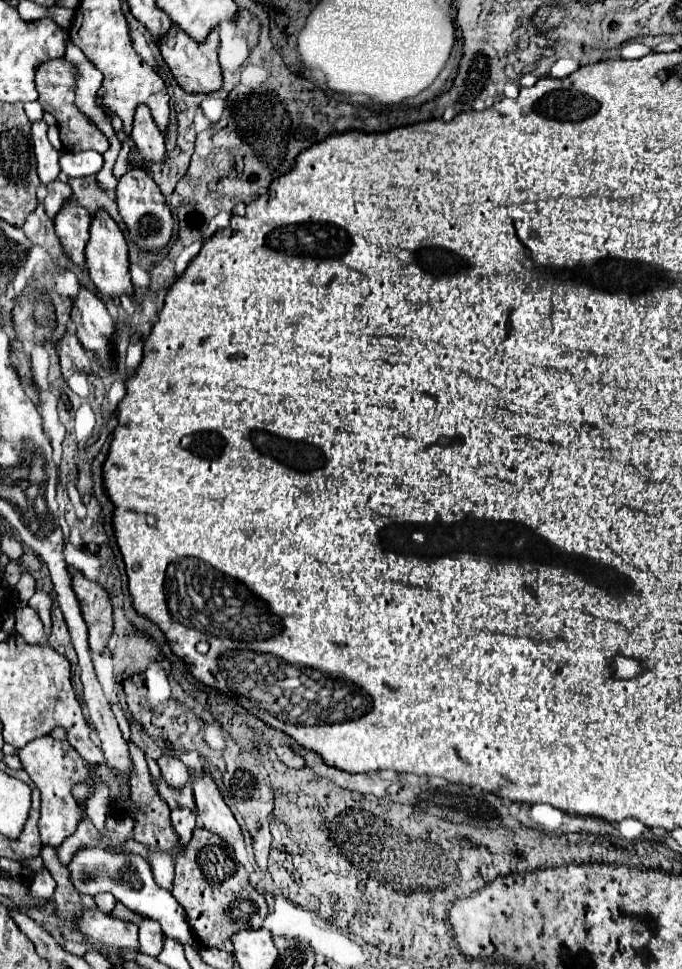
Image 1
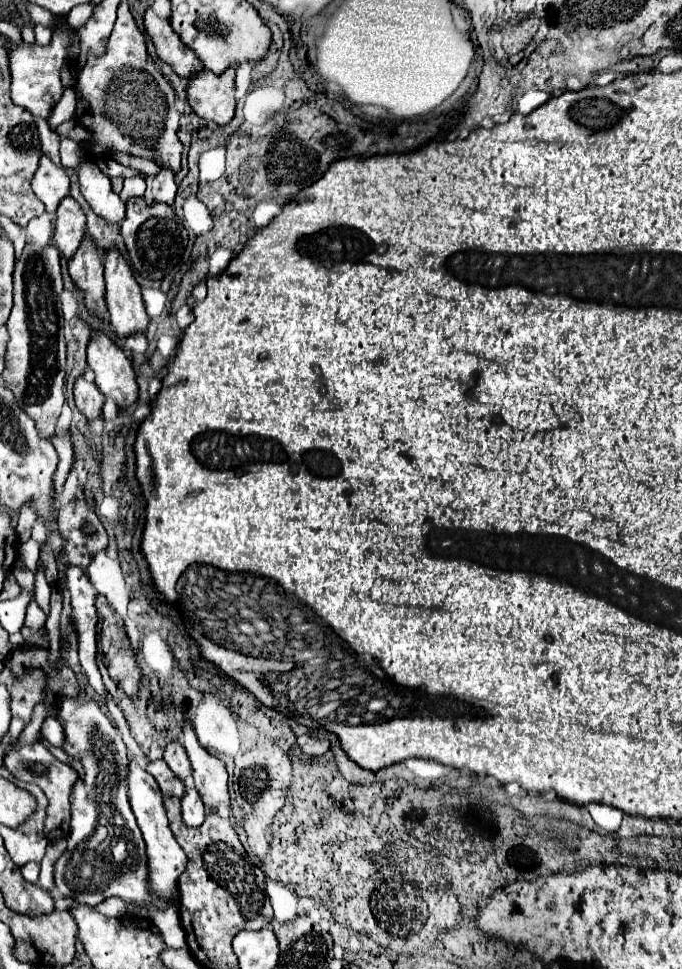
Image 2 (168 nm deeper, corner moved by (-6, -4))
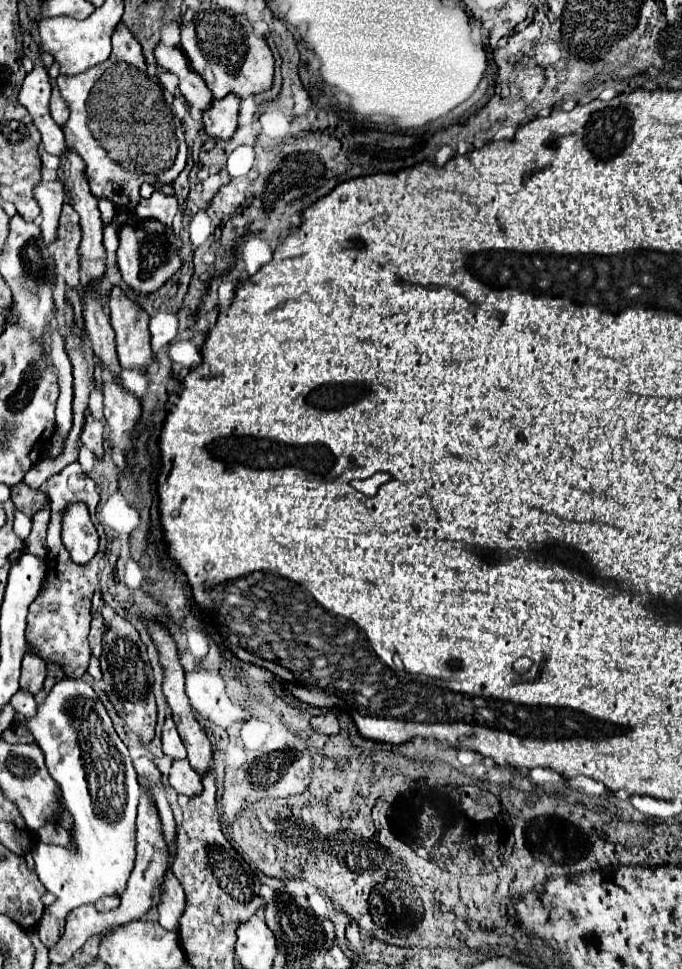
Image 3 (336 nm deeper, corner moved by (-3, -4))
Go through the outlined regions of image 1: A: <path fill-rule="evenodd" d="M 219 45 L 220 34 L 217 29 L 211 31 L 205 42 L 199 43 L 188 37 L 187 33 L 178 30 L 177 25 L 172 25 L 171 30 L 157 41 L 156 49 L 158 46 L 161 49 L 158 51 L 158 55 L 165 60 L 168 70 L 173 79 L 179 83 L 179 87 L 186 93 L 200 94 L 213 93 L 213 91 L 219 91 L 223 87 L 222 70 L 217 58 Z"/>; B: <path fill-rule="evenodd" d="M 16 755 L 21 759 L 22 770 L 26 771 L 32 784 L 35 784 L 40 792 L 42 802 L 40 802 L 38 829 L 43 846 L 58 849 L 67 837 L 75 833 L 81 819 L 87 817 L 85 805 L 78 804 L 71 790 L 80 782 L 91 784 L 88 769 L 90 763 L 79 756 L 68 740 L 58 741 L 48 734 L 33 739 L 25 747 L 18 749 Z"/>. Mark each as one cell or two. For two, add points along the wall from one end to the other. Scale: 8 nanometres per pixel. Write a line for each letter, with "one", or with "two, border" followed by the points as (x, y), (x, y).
A: one
B: one

